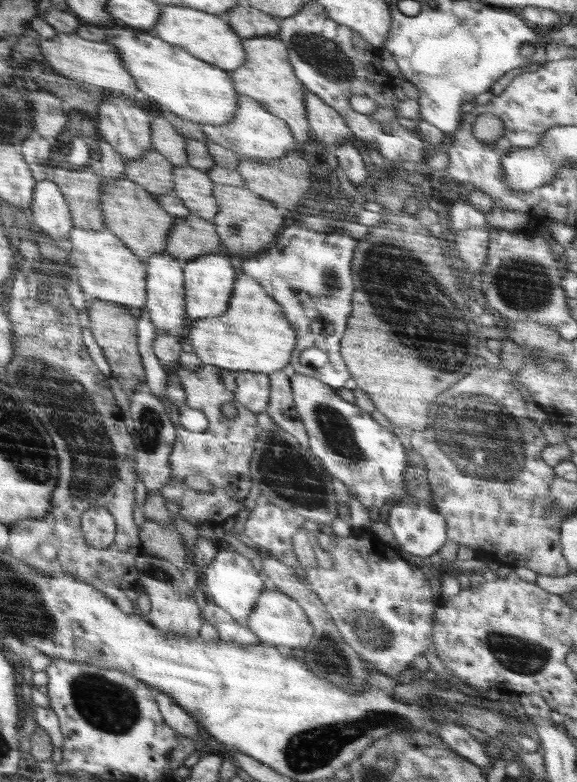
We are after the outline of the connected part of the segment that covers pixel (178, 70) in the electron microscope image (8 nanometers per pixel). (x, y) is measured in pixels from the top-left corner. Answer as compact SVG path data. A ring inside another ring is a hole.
M83 22L76 34L90 42L113 44L119 50L125 68L137 82L138 90L142 90L162 109L199 124L222 126L234 120L241 96L234 88L230 72L203 62L178 46L163 42L153 32L119 23L113 26L96 26Z

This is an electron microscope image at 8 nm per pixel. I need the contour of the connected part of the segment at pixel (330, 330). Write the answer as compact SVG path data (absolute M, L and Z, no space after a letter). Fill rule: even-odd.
M290 221L279 233L274 243L263 252L244 258L243 274L258 281L270 297L282 305L285 318L296 331L296 346L290 356L290 363L295 372L340 389L351 377L340 354L340 345L352 314L352 258L358 241L348 234L324 234L306 225L292 224ZM314 322L323 322L322 333L312 332L310 326ZM306 348L324 351L328 355L328 362L321 368L302 365L299 355Z

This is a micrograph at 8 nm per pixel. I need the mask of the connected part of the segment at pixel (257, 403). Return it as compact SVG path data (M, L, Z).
M235 371L235 399L255 415L264 412L269 403L269 375L260 372Z

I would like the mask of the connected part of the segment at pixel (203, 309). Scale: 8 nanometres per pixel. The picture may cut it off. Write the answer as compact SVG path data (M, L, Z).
M227 253L204 254L184 262L184 302L189 319L200 321L206 318L222 317L234 290L236 270Z

